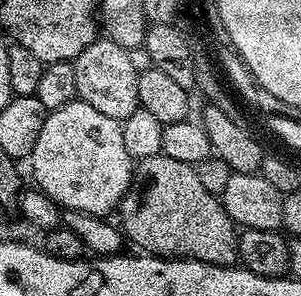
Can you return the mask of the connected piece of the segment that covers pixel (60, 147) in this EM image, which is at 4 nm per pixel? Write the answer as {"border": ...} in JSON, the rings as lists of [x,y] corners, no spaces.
{"border":[[[81,100],[47,113],[28,162],[34,165],[33,185],[63,211],[110,216],[121,207],[122,197],[134,181],[135,163],[128,156],[128,148],[124,148],[121,121],[104,116]]]}

